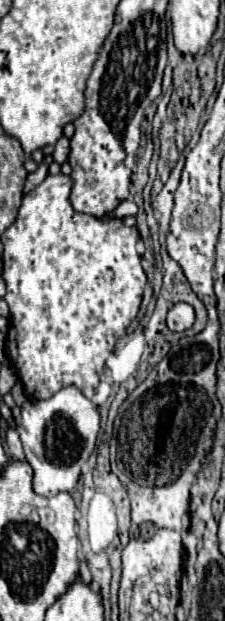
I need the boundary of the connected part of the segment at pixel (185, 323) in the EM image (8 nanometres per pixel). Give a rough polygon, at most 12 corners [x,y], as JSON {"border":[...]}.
{"border":[[178,302],[168,312],[168,328],[186,332],[194,324],[194,308]]}

